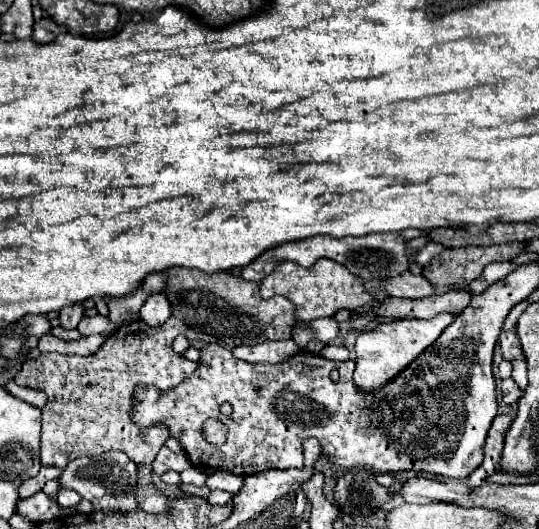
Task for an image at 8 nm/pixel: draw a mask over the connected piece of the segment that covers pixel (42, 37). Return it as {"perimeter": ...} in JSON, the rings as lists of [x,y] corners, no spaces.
{"perimeter":[[[42,18],[42,20],[36,20],[32,26],[32,40],[46,44],[46,42],[52,42],[62,32],[68,32],[68,28],[52,22],[50,18]]]}

